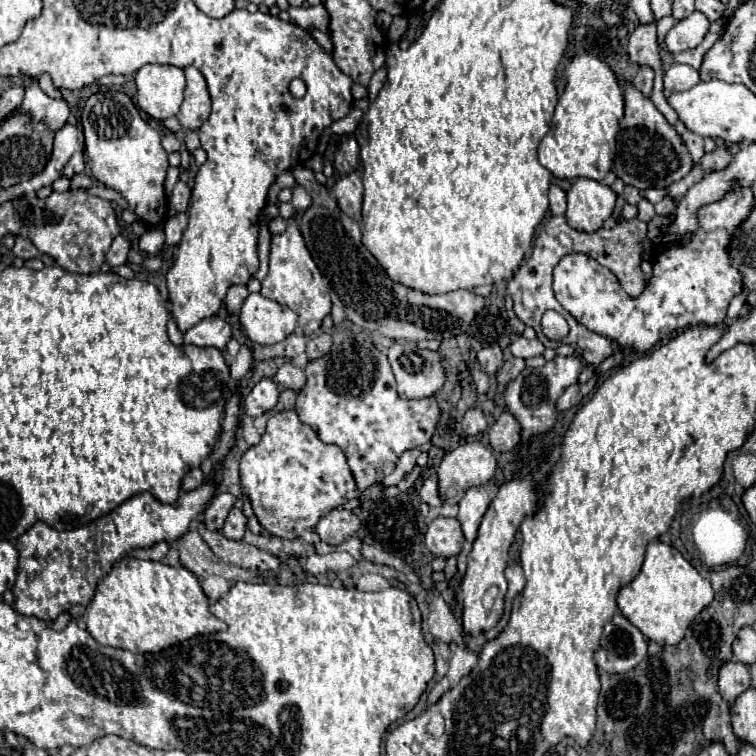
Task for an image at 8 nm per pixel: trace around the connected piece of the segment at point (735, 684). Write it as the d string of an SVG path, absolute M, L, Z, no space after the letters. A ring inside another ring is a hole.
M729 660L727 664L723 664L723 668L719 670L719 692L723 696L723 700L727 700L729 704L735 702L735 698L745 692L751 686L751 676L749 676L749 666Z

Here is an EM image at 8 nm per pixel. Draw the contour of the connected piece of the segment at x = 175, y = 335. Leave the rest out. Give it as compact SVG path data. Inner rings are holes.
M173 317L168 321L167 332L169 339L176 346L182 346L184 344L183 334L177 328L177 324Z

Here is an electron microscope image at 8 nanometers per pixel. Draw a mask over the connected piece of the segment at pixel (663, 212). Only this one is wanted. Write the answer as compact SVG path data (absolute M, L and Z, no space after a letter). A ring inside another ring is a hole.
M665 196L659 204L655 204L656 214L661 216L673 216L673 211L675 212L678 203L673 201L669 196Z

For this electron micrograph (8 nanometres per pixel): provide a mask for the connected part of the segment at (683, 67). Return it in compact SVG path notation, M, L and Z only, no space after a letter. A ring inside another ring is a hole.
M673 64L665 72L665 94L687 90L691 86L699 84L699 72L687 64Z

